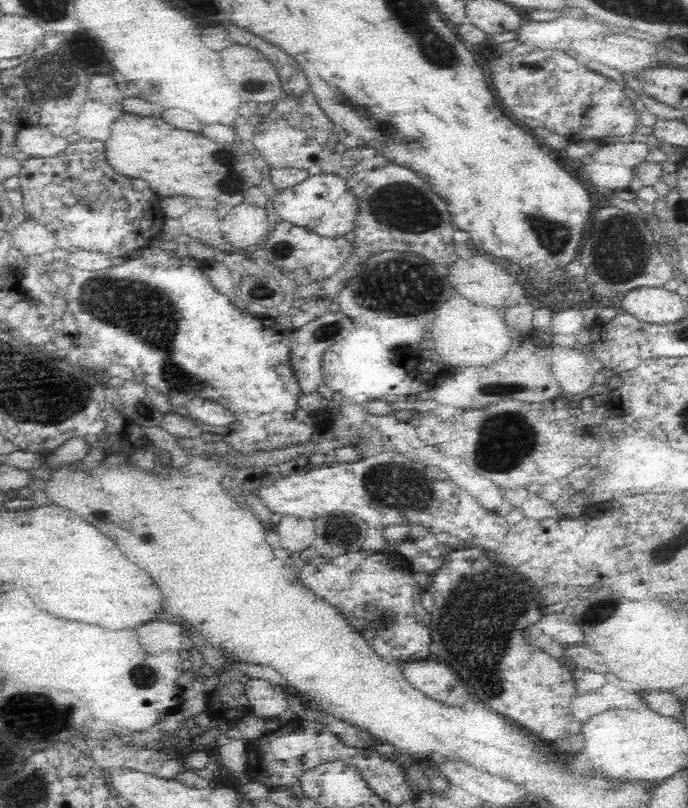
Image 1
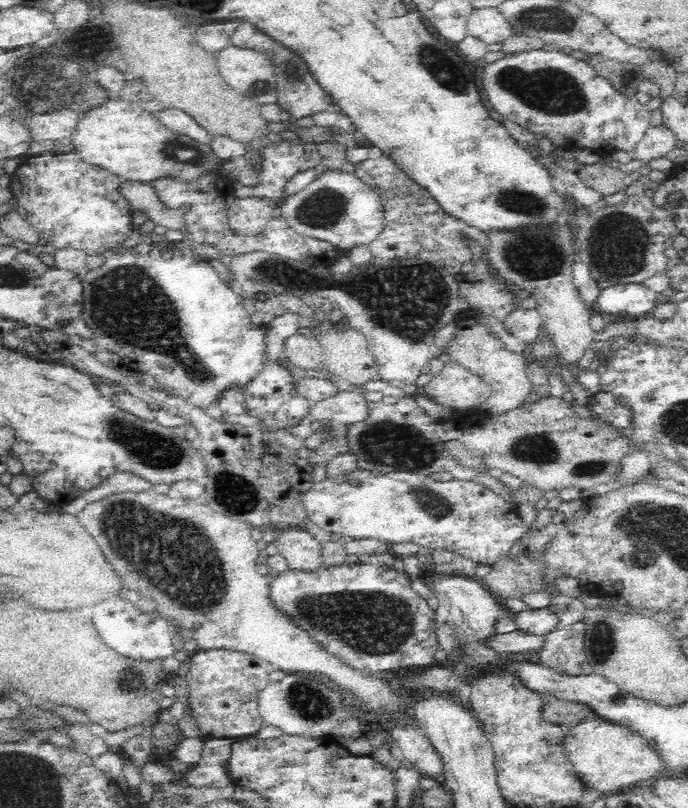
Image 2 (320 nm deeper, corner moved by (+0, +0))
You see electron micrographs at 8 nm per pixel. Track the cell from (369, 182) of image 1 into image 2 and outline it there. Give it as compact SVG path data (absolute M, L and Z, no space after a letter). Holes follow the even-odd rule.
M383 155L374 160L368 158L354 165L353 174L380 195L384 209L384 228L376 240L368 244L373 258L386 260L418 257L429 263L444 264L448 258L454 259L456 250L462 252L462 248L466 248L464 238L458 230L458 220L450 218L429 191L418 186L389 157Z

